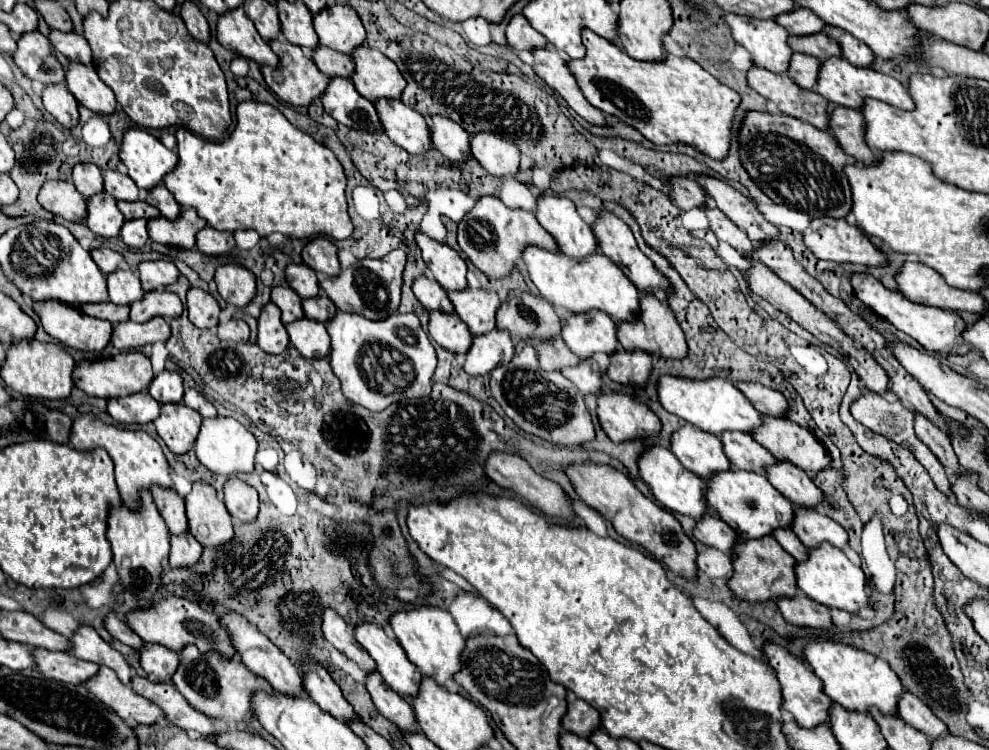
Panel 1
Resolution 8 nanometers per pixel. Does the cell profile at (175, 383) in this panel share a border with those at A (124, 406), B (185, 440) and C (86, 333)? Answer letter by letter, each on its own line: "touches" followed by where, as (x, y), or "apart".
A: touches (154, 399)
B: touches (172, 403)
C: apart

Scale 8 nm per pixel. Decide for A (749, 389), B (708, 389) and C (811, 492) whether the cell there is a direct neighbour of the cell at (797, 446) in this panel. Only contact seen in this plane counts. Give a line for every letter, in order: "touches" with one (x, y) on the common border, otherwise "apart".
A: touches (775, 416)
B: touches (759, 427)
C: touches (796, 466)

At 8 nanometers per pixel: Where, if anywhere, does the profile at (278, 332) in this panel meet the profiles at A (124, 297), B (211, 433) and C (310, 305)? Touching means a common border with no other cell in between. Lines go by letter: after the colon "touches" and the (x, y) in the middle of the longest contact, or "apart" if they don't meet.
A: apart
B: apart
C: apart

